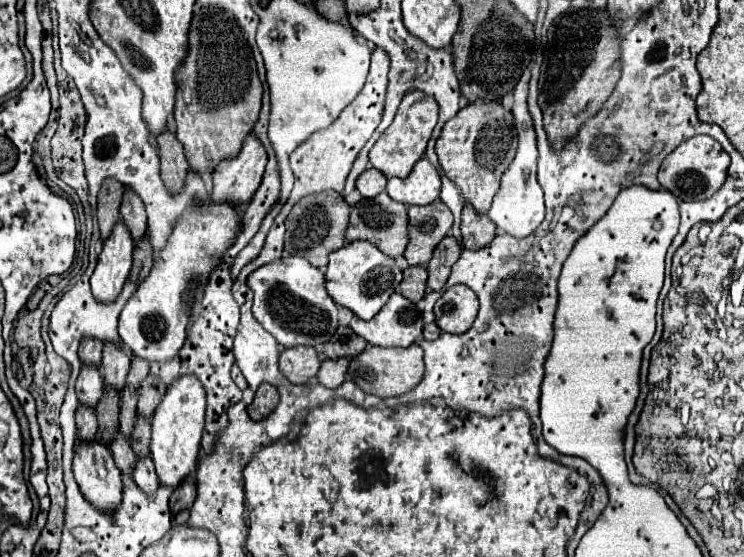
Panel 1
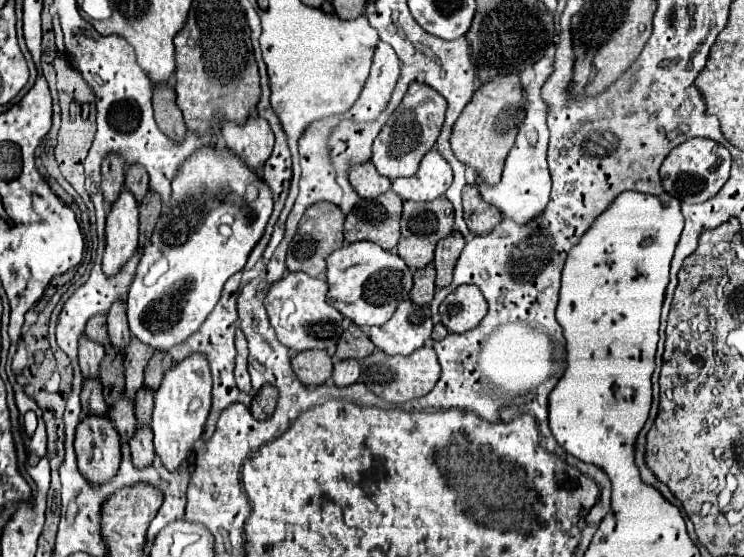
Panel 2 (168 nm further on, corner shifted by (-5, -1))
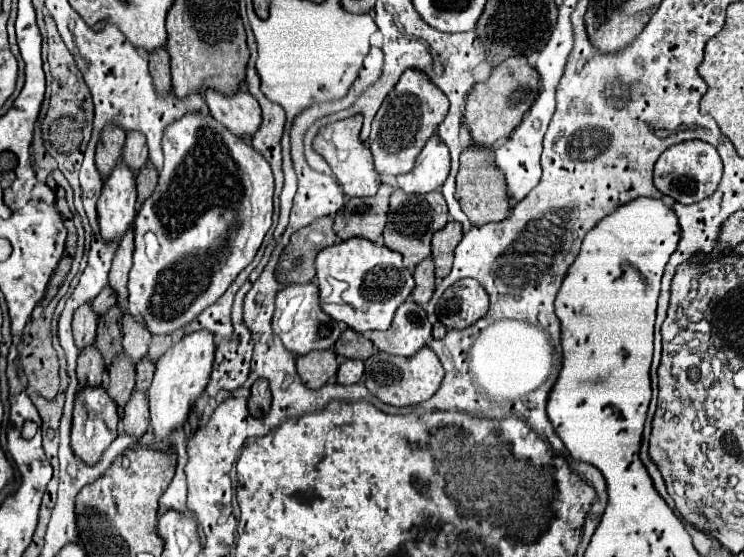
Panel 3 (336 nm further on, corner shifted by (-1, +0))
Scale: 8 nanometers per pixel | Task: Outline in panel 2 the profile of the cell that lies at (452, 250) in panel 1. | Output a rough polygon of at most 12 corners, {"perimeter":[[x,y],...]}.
{"perimeter":[[457,230],[435,248],[437,288],[451,284],[465,240]]}

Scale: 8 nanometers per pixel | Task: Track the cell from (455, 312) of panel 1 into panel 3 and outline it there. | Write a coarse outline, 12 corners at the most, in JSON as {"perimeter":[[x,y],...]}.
{"perimeter":[[475,279],[451,285],[437,303],[447,329],[465,329],[489,309]]}

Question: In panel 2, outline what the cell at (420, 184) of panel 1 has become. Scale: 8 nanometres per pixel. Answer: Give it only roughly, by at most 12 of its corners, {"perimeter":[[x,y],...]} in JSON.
{"perimeter":[[433,148],[415,176],[393,180],[403,200],[431,202],[447,192],[451,166]]}

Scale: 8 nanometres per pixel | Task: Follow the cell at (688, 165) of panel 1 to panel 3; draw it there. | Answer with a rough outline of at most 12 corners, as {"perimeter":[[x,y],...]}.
{"perimeter":[[685,141],[657,159],[653,183],[687,205],[709,197],[723,163]]}

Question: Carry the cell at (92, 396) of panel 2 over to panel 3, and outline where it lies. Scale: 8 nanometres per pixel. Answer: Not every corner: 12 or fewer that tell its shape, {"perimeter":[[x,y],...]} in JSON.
{"perimeter":[[95,345],[77,359],[79,385],[101,385],[103,357]]}

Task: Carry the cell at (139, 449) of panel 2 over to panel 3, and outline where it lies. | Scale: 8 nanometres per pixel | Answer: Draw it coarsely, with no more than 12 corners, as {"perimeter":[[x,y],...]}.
{"perimeter":[[133,391],[123,413],[123,431],[145,437],[149,399]]}

